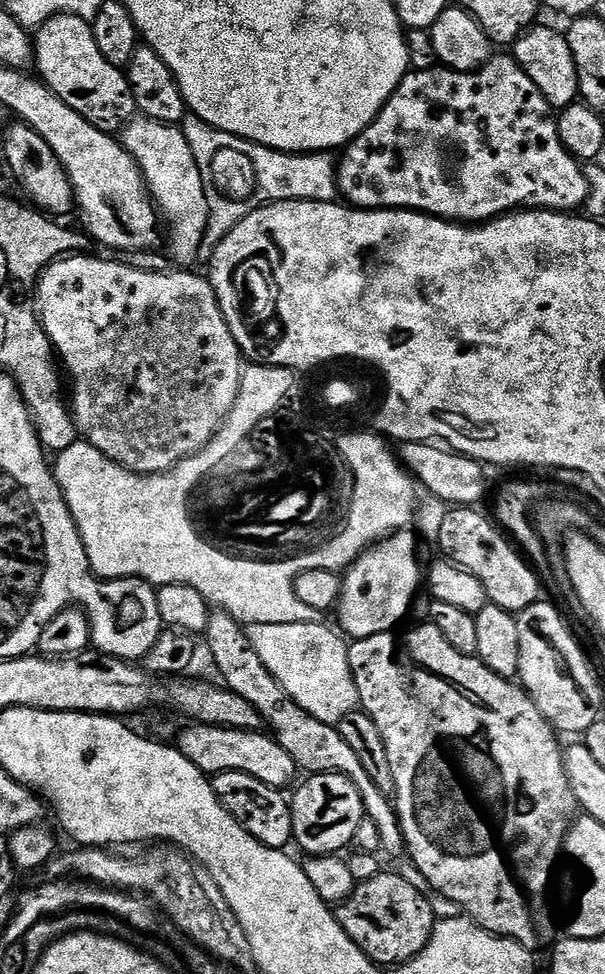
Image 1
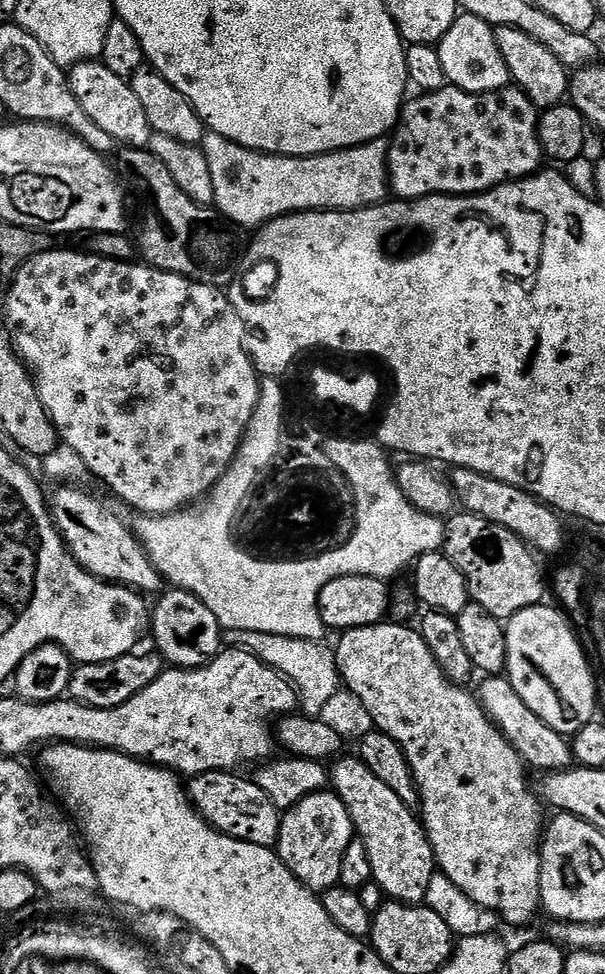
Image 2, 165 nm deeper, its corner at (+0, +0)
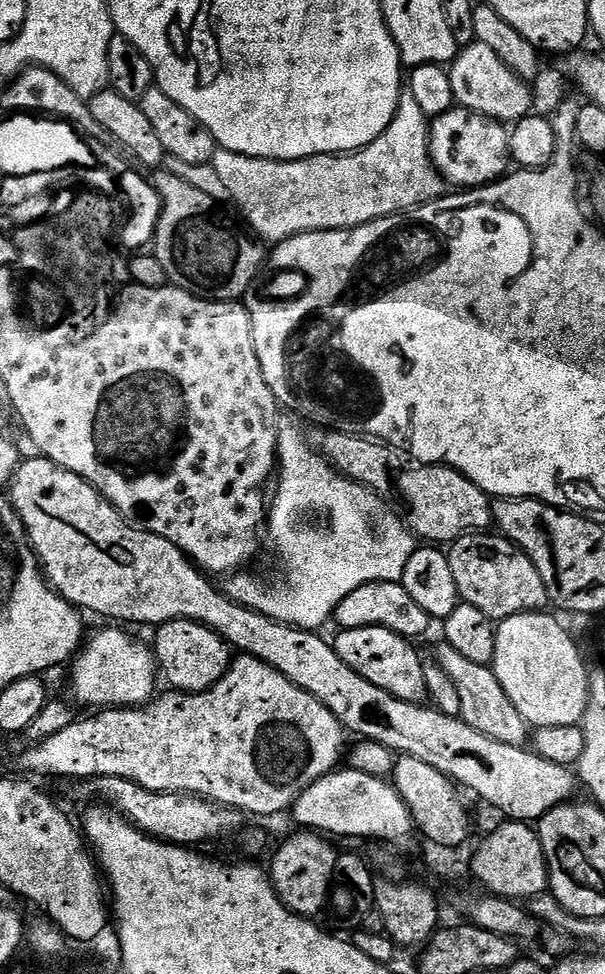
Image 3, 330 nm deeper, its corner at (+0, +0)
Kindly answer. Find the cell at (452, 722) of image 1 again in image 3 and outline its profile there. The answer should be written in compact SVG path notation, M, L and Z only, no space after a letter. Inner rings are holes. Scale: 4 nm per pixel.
M346 628L337 631L334 647L337 654L353 668L366 682L374 682L374 686L382 686L390 694L400 700L420 702L425 699L424 665L425 661L411 648L405 637L394 634L385 628Z

